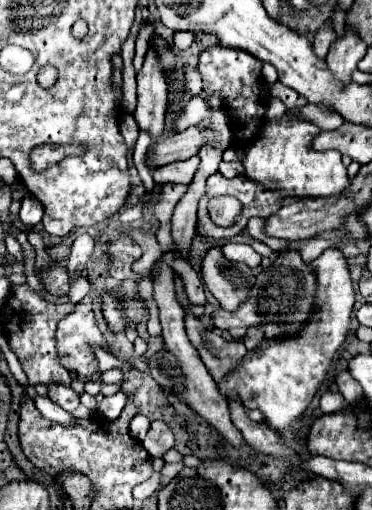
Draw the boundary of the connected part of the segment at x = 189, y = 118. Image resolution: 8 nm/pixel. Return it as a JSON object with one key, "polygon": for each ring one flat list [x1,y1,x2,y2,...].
{"polygon":[[193,96,193,98,189,100,189,104,183,108,183,114,177,118,175,130,181,132,181,130,185,130,185,128,189,128,189,126,199,124,201,120,207,120,207,118,211,118,211,112,213,112,213,110,205,104,205,100,203,100,201,96]]}

